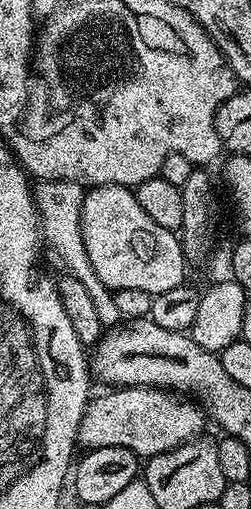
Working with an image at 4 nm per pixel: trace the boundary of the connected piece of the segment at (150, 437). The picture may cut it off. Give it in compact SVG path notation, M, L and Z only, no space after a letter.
M122 386L112 388L101 398L93 397L82 416L82 424L78 428L77 443L85 451L98 448L130 448L141 459L153 458L155 454L170 452L182 444L193 441L205 433L206 414L191 397L181 397L171 390L156 390L152 386Z

